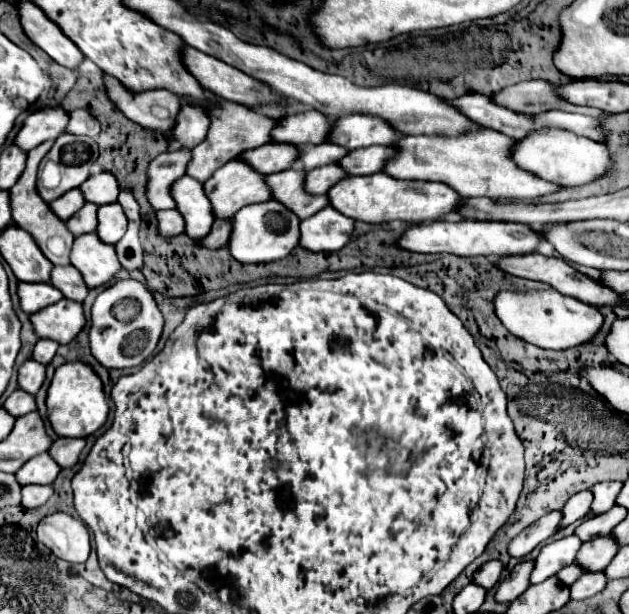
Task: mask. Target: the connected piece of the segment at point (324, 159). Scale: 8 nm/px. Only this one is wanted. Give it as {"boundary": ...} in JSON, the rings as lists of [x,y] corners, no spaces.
{"boundary":[[[323,142],[323,144],[317,144],[317,146],[301,146],[299,148],[299,162],[301,162],[301,168],[305,172],[313,170],[313,168],[319,168],[319,166],[327,166],[327,164],[335,164],[339,158],[343,158],[349,150],[337,146],[337,144],[331,144],[331,142]]]}

